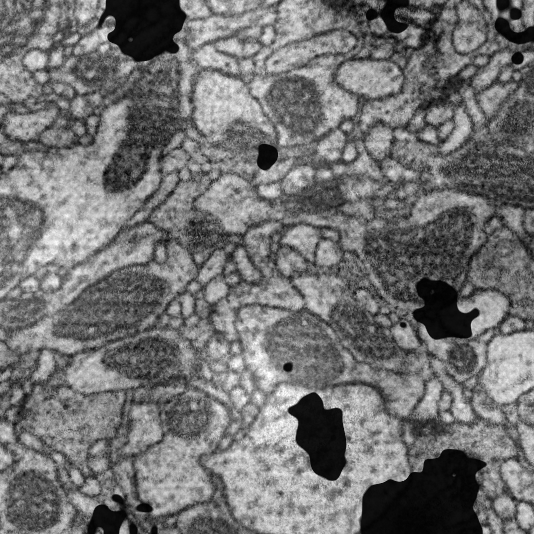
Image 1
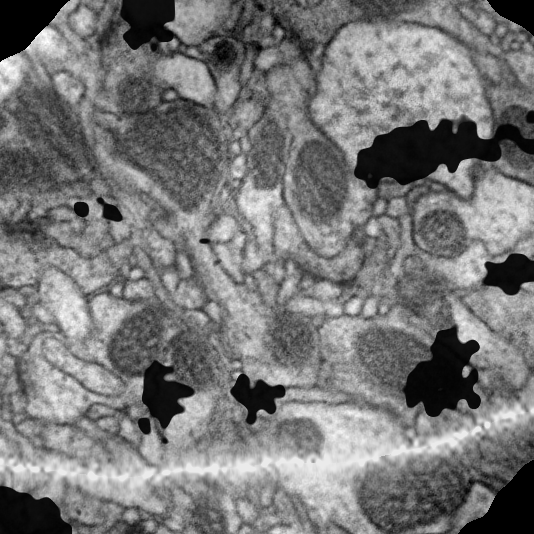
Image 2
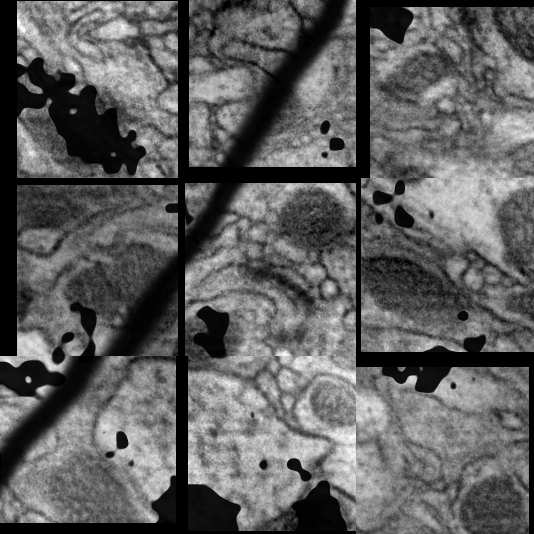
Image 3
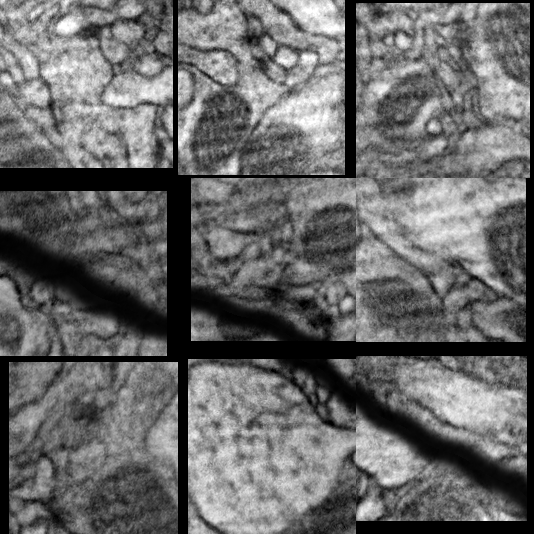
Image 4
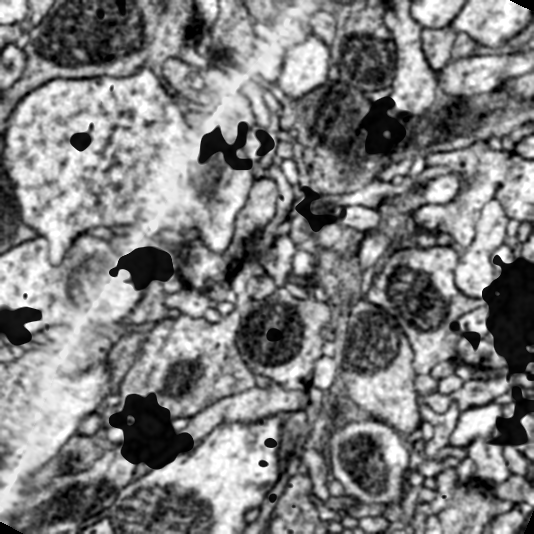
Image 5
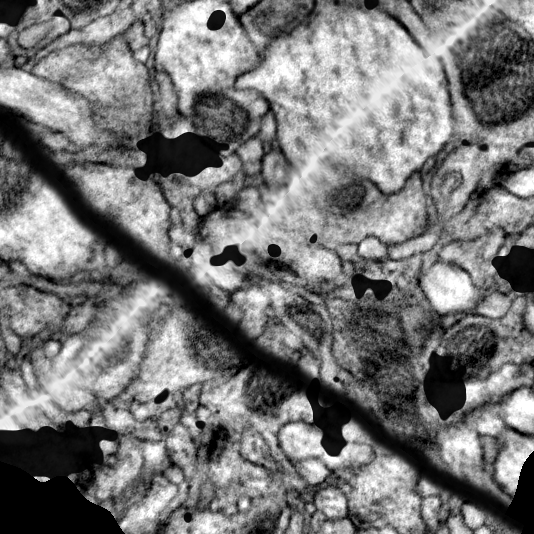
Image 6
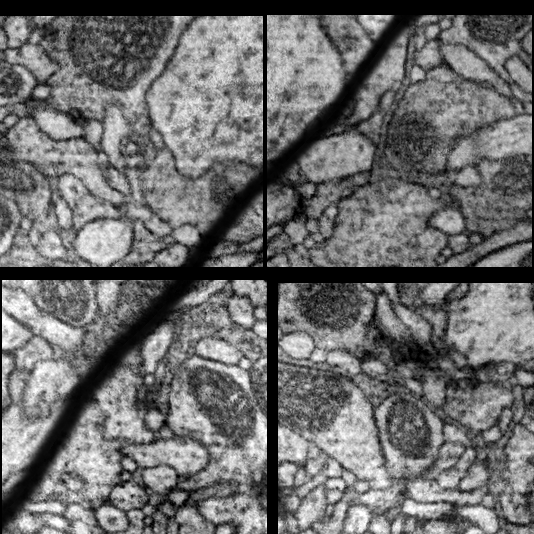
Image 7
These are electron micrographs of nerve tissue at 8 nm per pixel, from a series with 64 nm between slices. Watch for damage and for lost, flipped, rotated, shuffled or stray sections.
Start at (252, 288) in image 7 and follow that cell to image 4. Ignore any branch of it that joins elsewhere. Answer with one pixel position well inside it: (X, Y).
(265, 272)

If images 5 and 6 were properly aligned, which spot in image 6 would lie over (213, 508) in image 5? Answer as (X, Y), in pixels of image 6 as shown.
(19, 225)

